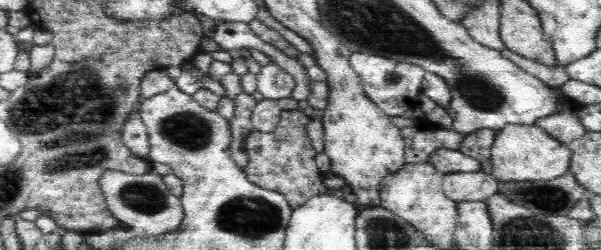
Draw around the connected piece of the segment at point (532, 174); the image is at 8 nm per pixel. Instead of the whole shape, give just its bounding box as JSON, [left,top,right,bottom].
[490,124,572,181]

